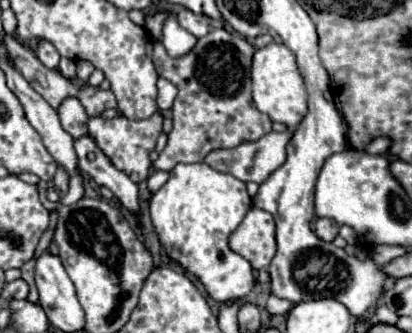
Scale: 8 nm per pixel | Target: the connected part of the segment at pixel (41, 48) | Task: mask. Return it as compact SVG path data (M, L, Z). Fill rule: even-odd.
M40 39L40 41L38 41L36 57L38 57L48 69L56 69L56 67L58 67L58 61L60 61L58 51L56 51L54 45L52 45L50 41L46 41L46 39Z

